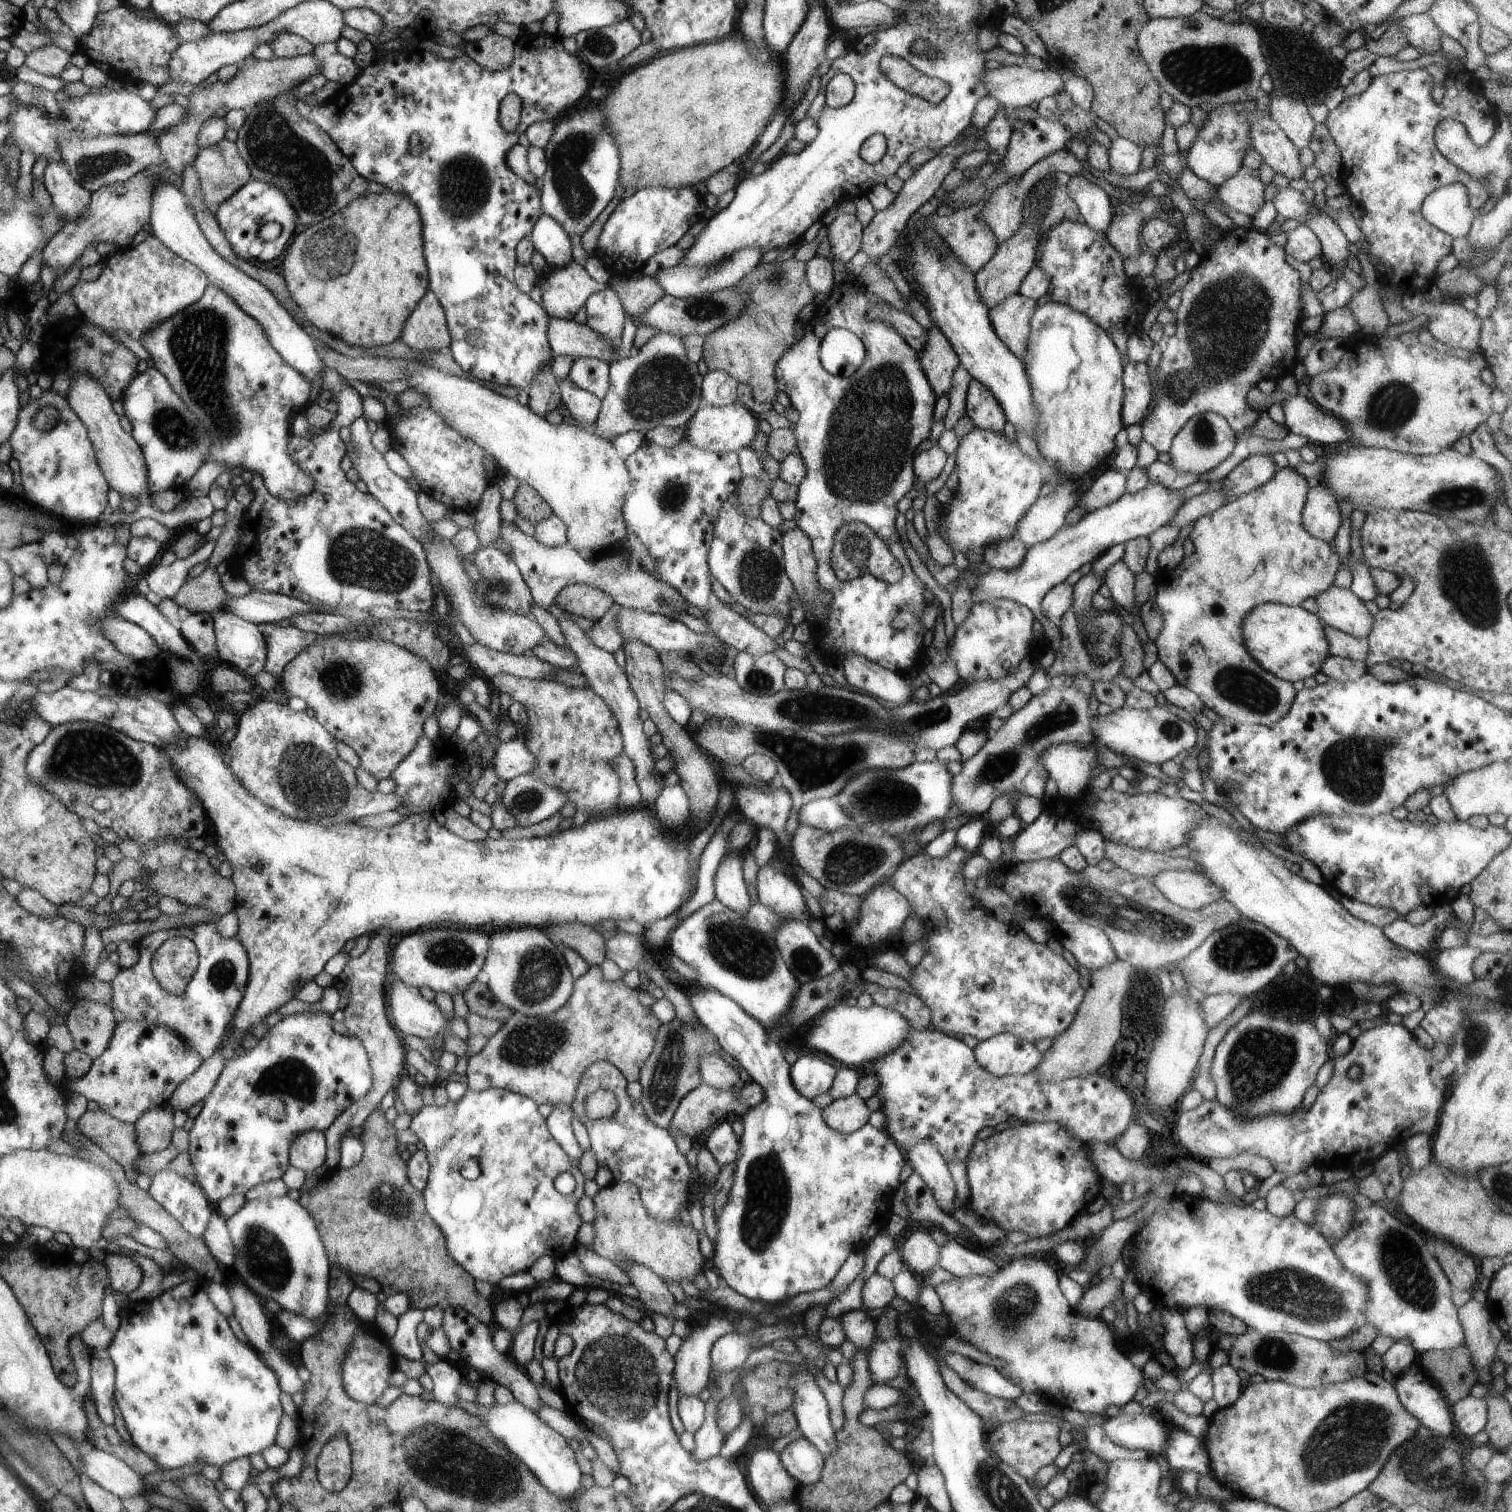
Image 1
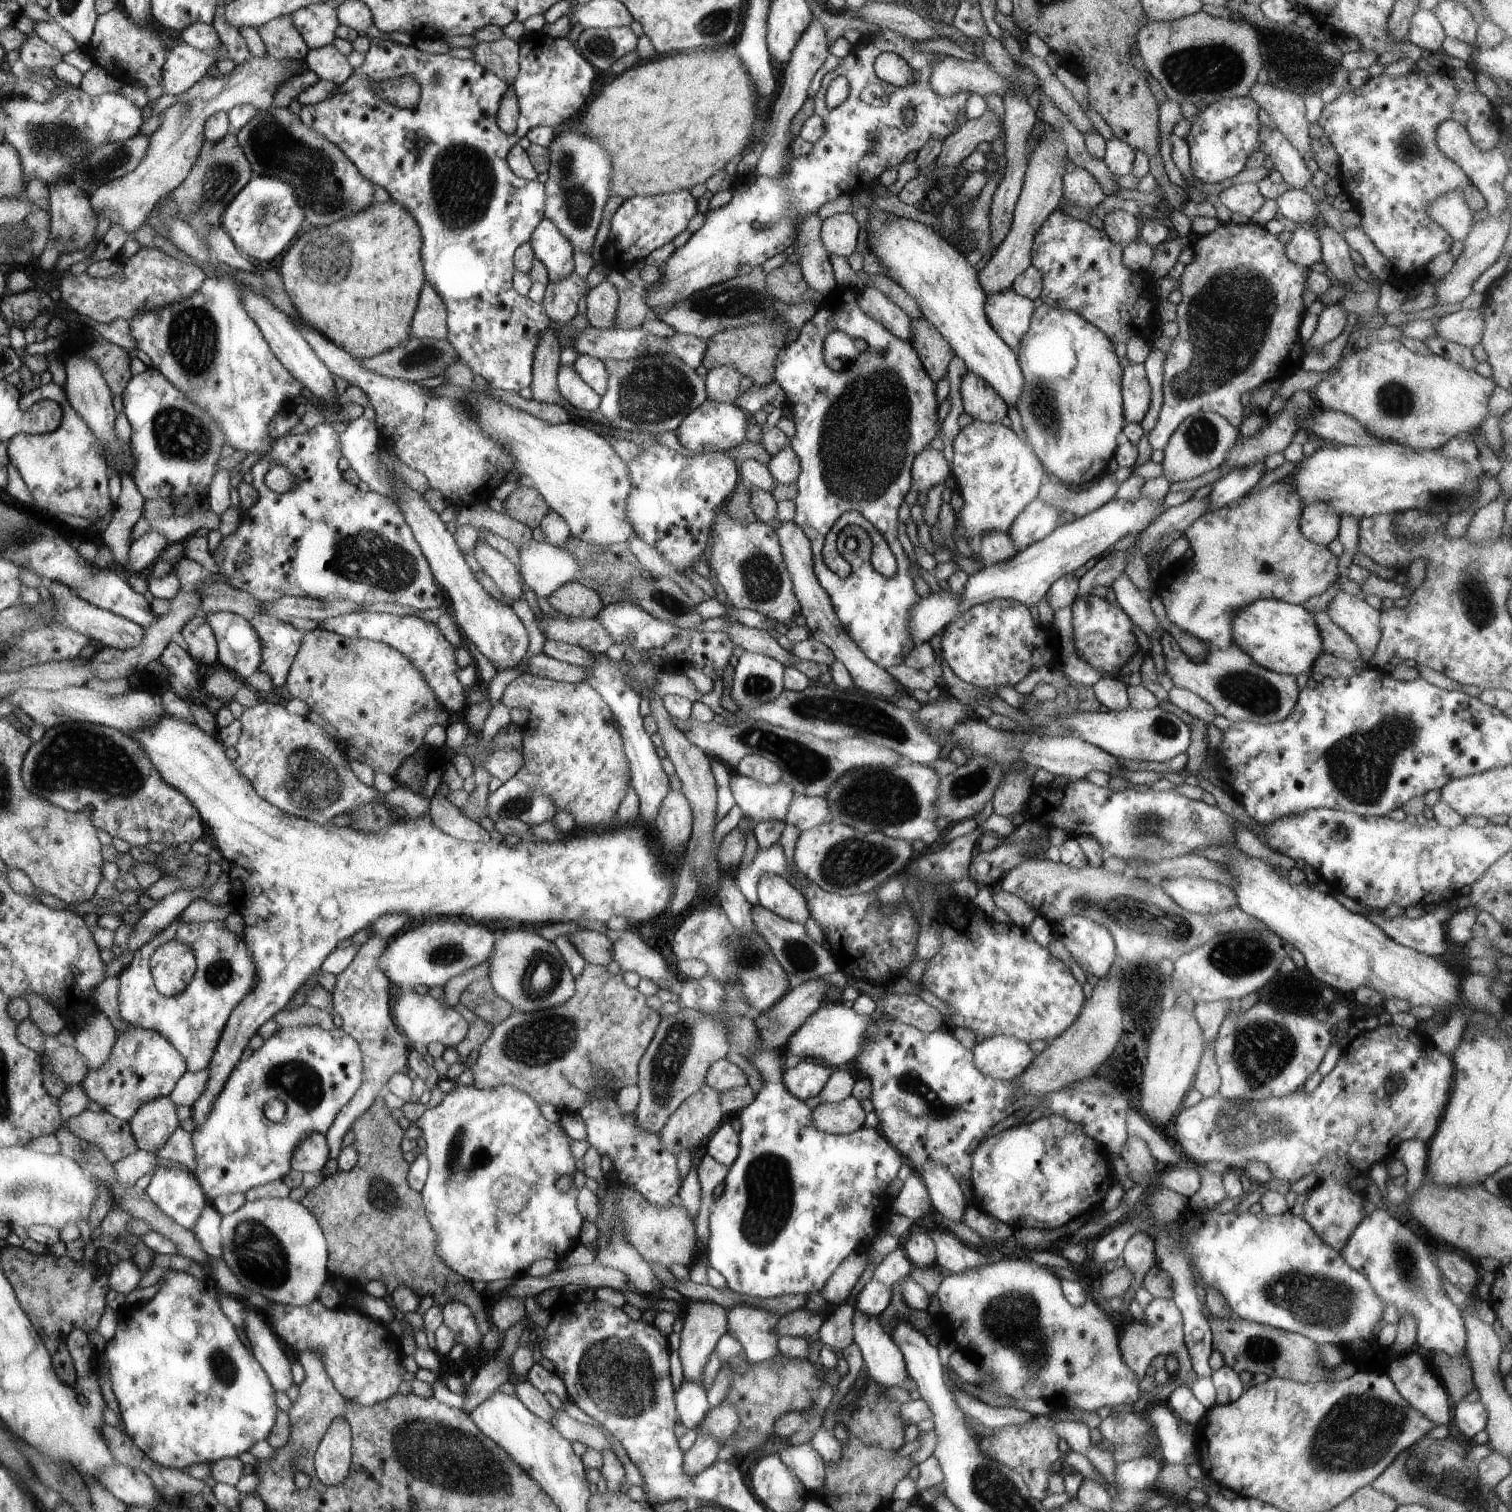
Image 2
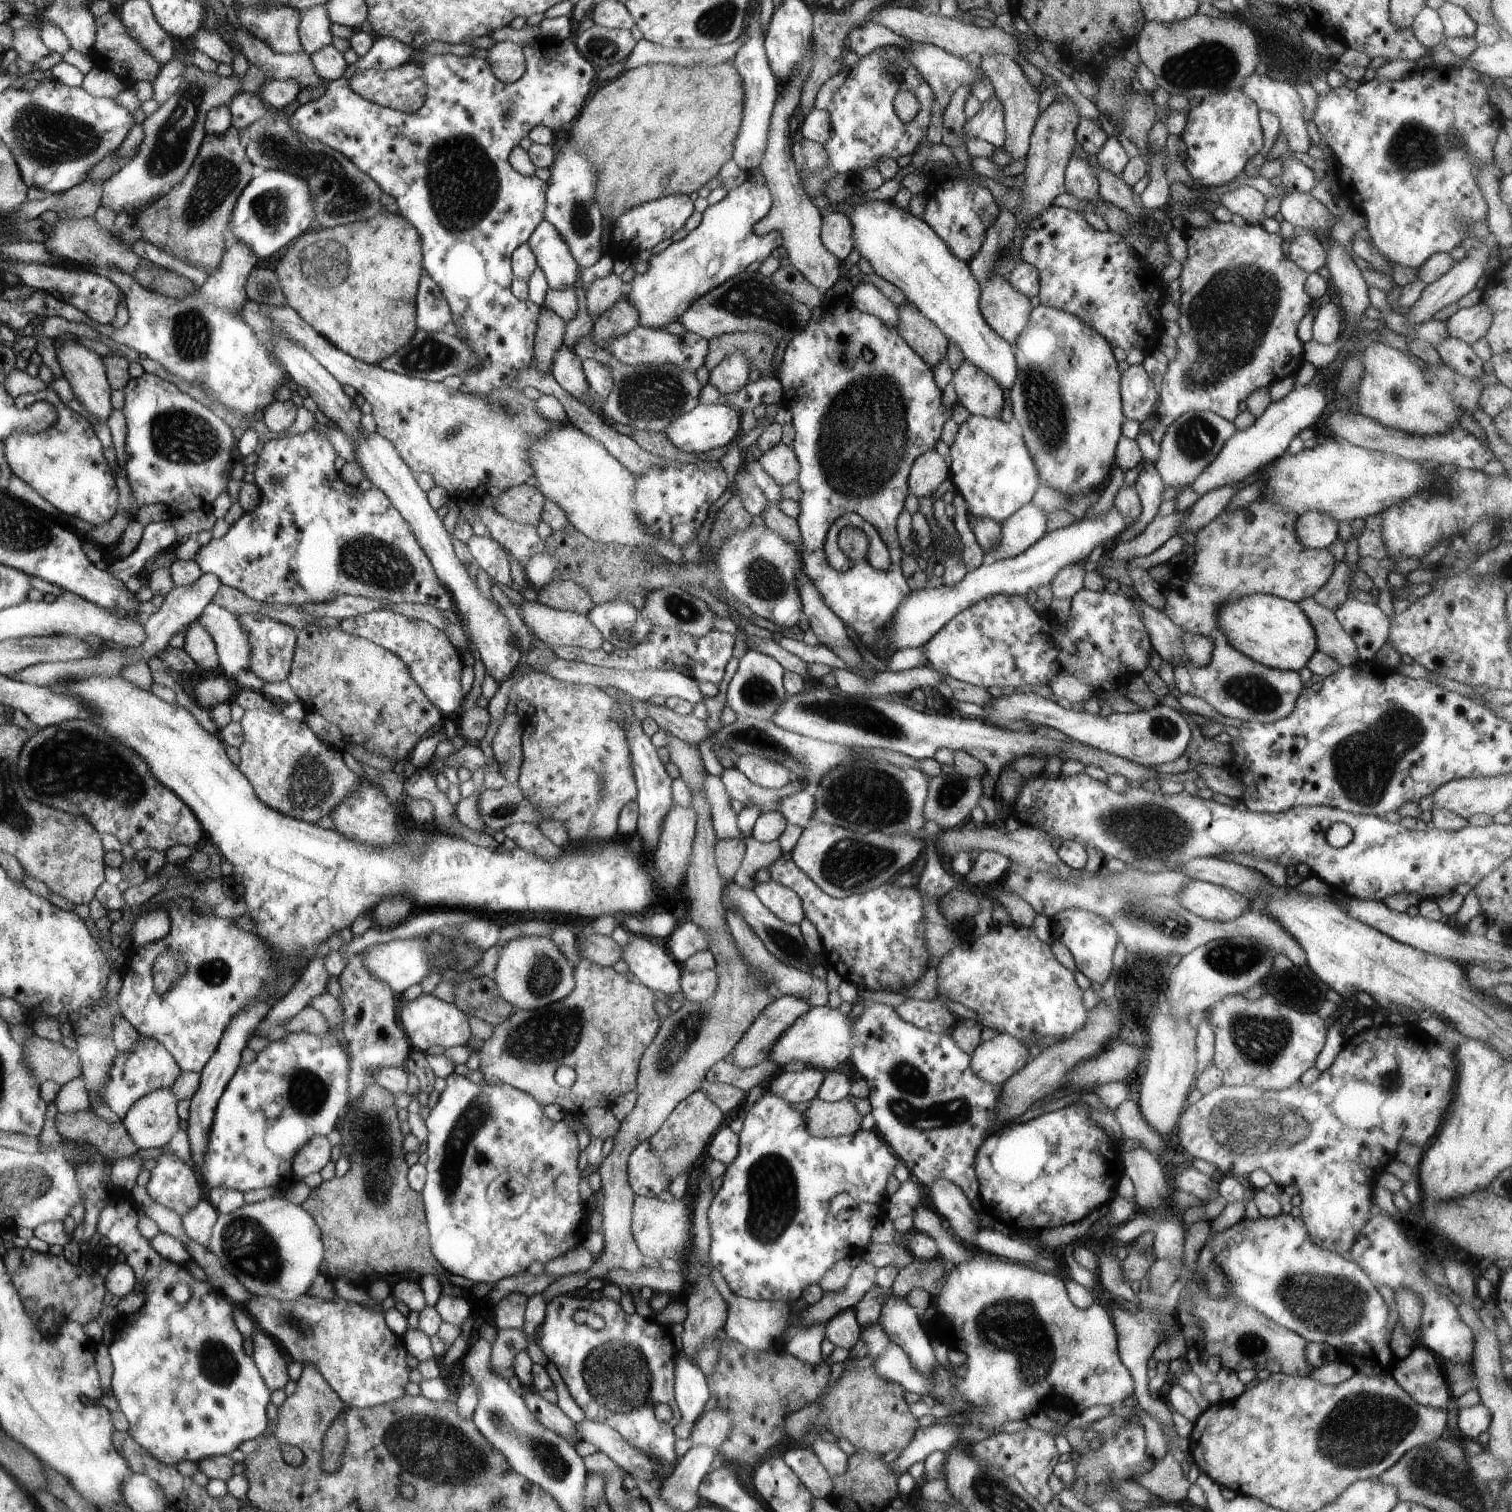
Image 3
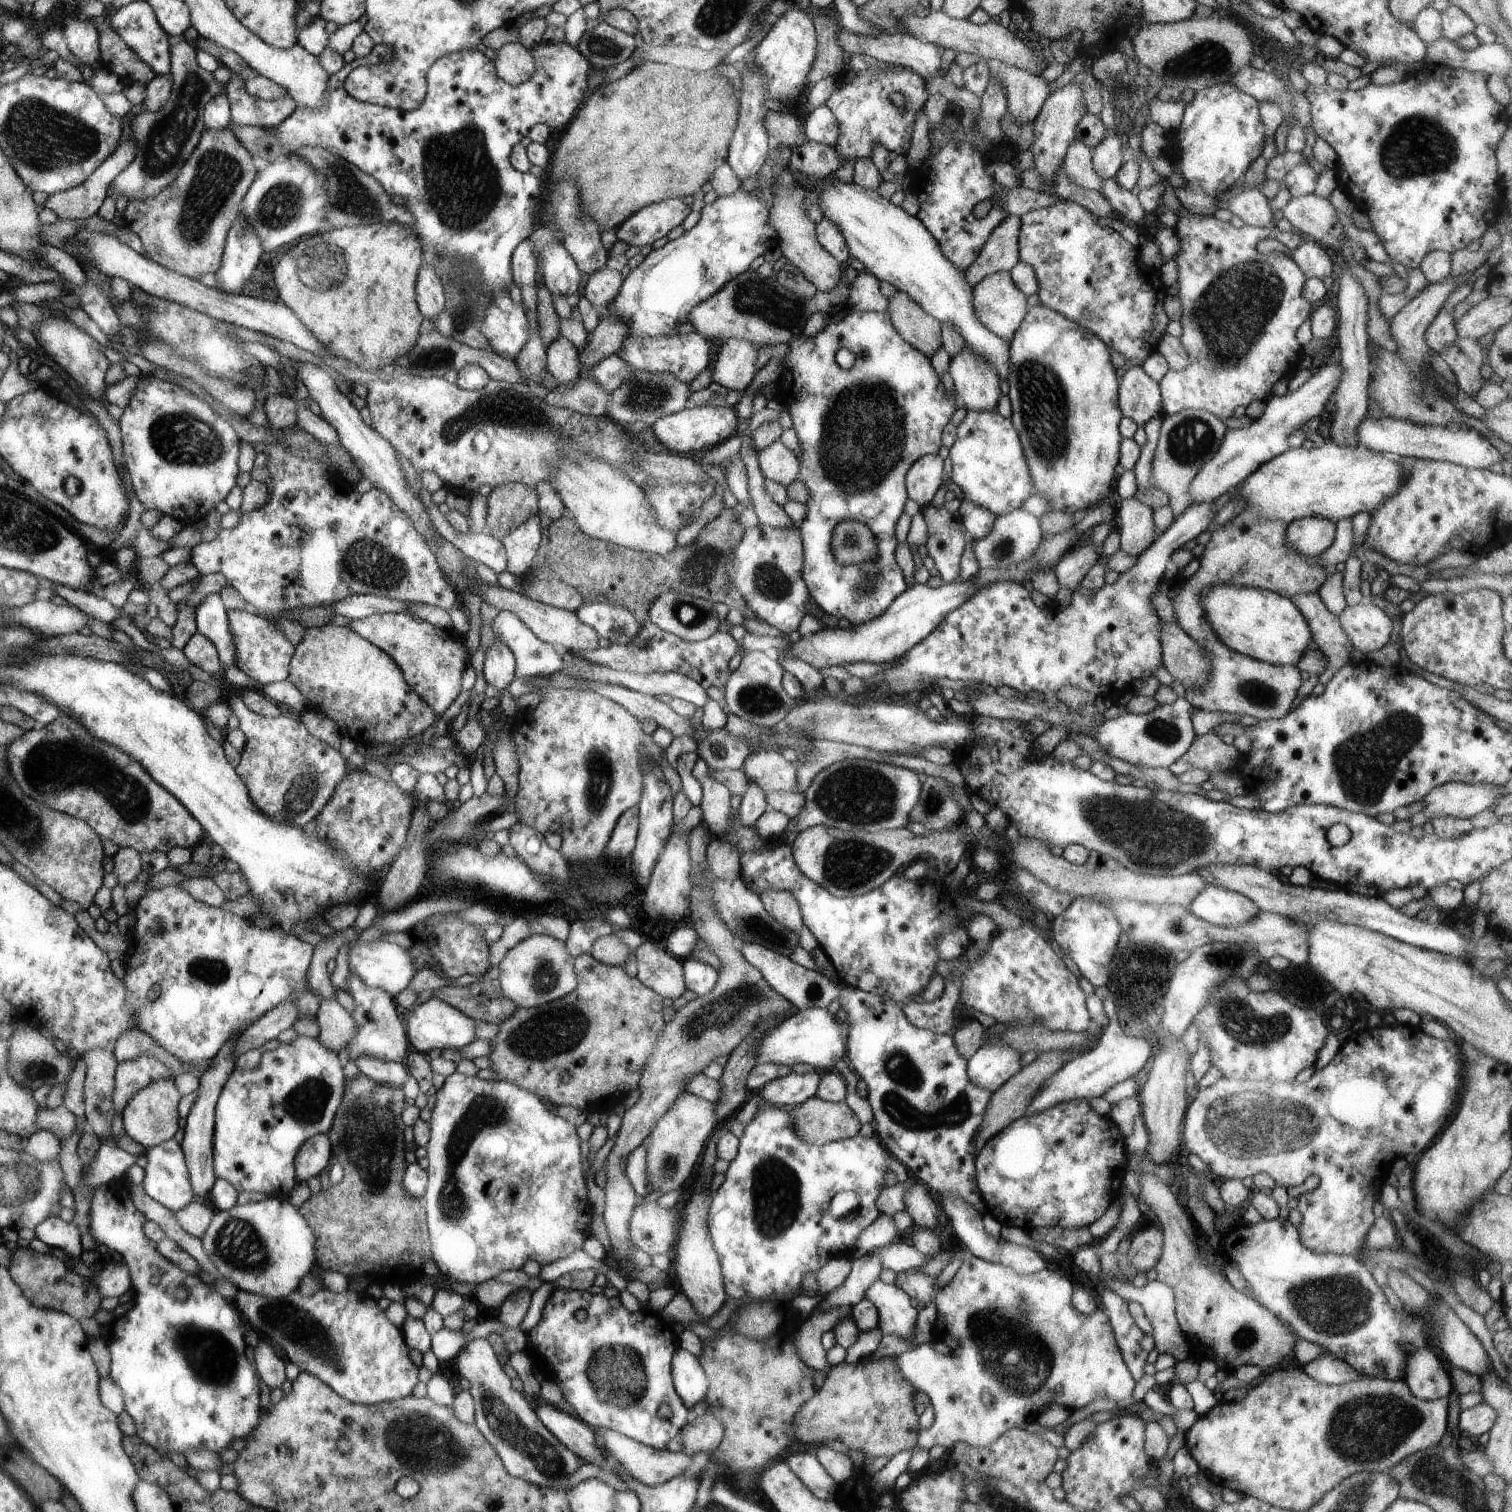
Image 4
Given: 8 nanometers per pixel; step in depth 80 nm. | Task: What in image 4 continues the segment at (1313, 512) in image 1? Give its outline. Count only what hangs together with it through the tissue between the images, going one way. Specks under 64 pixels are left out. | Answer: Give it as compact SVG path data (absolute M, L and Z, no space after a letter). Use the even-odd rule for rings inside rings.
M1306 517L1286 527L1285 543L1291 553L1319 557L1335 539L1335 522L1320 517Z

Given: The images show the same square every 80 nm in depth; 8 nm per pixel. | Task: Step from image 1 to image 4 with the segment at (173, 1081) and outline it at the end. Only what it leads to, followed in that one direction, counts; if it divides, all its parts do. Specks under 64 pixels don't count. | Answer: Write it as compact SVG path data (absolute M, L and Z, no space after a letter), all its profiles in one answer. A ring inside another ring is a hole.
M140 1055L138 1058L117 1064L113 1101L119 1114L140 1089L152 1081L169 1079L173 1071L160 1059Z

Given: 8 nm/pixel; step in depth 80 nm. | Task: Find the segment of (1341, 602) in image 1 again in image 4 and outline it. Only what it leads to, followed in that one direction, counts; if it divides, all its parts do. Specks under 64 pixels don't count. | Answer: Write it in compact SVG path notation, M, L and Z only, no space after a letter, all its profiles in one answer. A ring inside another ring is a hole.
M1369 602L1346 606L1337 618L1354 649L1376 652L1388 644L1394 624L1376 605Z

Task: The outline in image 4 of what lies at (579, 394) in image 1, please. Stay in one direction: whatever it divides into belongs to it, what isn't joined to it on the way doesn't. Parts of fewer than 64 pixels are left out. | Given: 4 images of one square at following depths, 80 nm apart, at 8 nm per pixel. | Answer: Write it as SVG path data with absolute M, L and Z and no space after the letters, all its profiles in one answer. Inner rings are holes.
M562 335L551 342L547 348L547 370L559 384L576 382L576 379L580 378L577 346Z

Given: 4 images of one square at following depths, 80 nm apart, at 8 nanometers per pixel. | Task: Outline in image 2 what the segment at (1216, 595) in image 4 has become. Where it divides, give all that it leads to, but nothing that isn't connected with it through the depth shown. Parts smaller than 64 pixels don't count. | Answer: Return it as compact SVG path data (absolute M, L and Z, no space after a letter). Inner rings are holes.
M1258 599L1246 606L1243 606L1234 616L1231 622L1234 642L1254 662L1262 668L1276 671L1282 674L1289 674L1297 677L1299 674L1312 672L1314 661L1324 653L1322 650L1322 639L1317 629L1316 621L1312 613L1308 612L1303 605L1295 605L1278 599Z

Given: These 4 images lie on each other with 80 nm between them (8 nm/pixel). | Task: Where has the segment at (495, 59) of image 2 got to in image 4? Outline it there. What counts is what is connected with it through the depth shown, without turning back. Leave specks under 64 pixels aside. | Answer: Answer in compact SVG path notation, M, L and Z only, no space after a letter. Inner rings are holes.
M508 43L498 50L494 62L499 78L507 83L521 85L537 71L537 64L530 48L522 43Z

